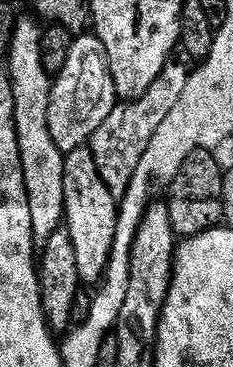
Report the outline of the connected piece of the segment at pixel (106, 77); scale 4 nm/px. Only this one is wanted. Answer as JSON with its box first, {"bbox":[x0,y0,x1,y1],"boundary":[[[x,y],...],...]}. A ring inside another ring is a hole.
{"bbox":[49,33,117,153],"boundary":[[[83,33],[72,42],[69,61],[65,69],[54,76],[49,101],[49,133],[57,141],[57,149],[64,153],[86,147],[91,138],[105,125],[105,117],[113,113],[117,106],[117,96],[113,83],[113,73],[107,60],[107,49],[94,33]]]}

